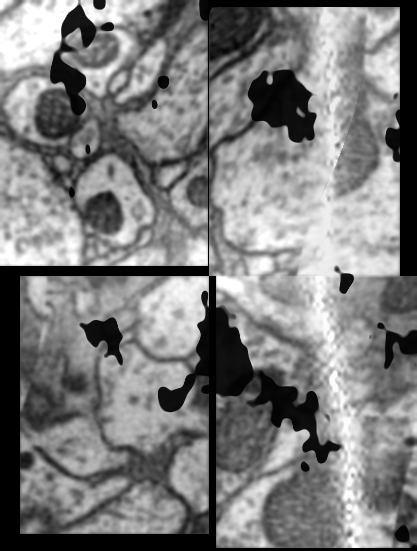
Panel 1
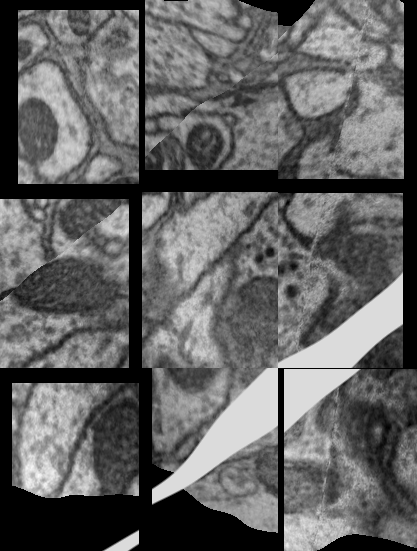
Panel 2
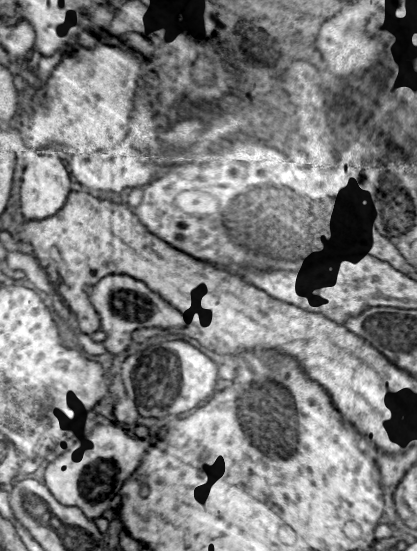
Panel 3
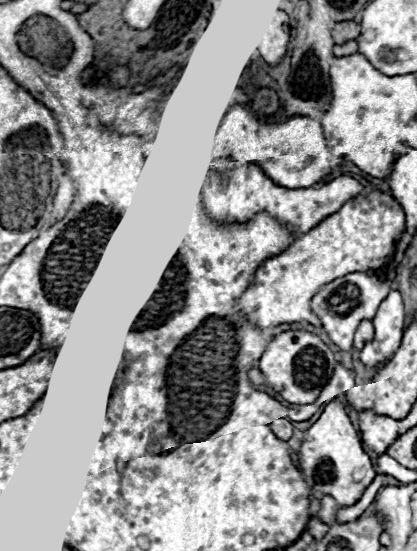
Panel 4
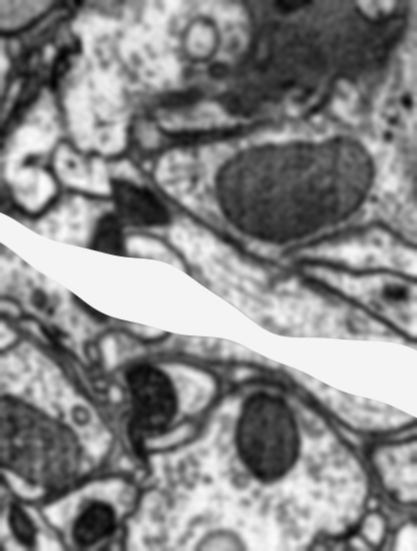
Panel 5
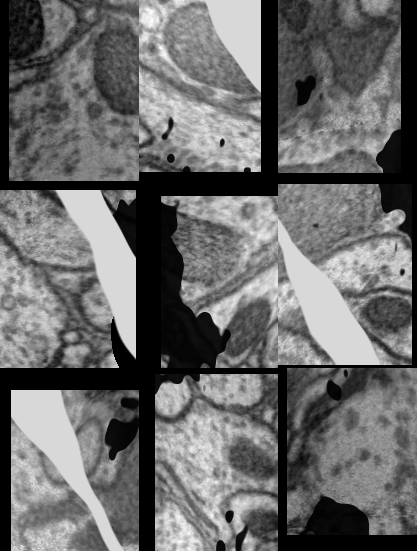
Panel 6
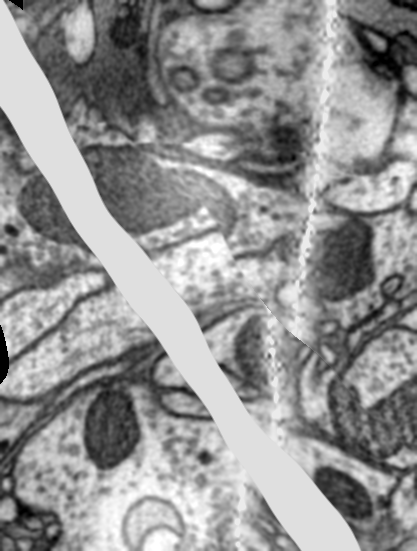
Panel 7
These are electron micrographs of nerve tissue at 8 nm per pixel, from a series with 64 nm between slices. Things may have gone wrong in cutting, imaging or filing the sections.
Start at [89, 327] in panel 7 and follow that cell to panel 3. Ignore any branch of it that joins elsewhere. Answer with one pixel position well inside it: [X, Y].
[87, 238]

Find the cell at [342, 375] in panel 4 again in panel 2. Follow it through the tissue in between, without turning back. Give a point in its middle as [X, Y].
[101, 168]

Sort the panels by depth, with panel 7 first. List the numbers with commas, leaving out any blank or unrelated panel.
7, 5, 6, 3, 2, 1, 4

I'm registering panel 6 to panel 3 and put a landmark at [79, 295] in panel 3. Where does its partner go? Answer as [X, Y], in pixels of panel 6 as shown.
[214, 509]

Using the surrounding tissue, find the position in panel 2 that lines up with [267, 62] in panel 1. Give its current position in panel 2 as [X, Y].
[85, 388]

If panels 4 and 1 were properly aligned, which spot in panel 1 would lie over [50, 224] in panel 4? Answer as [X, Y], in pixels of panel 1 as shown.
[269, 466]

